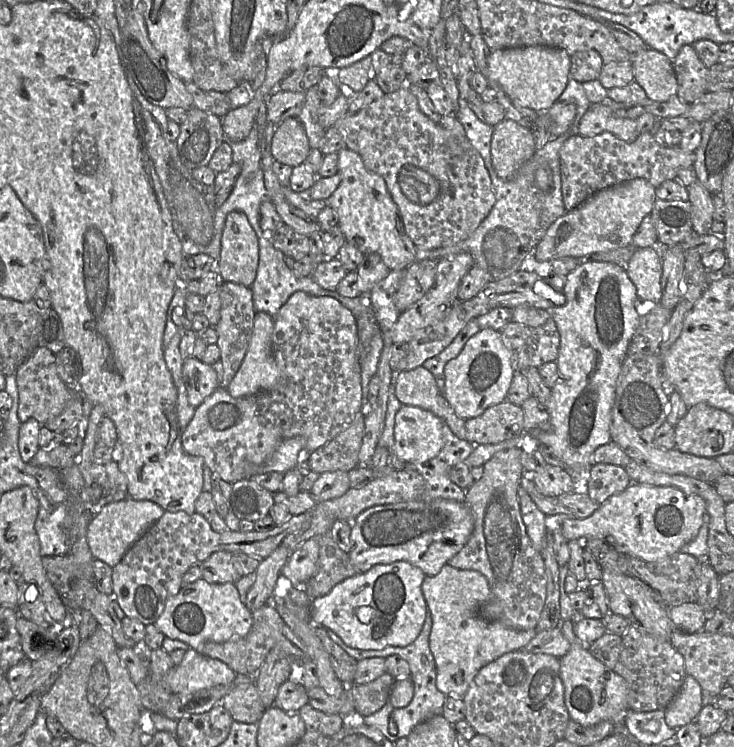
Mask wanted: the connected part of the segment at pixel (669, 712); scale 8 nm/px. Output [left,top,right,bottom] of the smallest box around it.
[665,676,703,728]

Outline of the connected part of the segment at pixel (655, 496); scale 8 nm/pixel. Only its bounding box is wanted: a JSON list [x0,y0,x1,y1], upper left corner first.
[560,484,706,562]

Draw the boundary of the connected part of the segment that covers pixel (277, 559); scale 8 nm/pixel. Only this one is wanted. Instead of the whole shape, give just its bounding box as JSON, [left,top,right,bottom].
[245,545,290,613]

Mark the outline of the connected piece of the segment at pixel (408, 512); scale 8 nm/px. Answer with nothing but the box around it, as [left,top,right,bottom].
[348,499,474,576]

